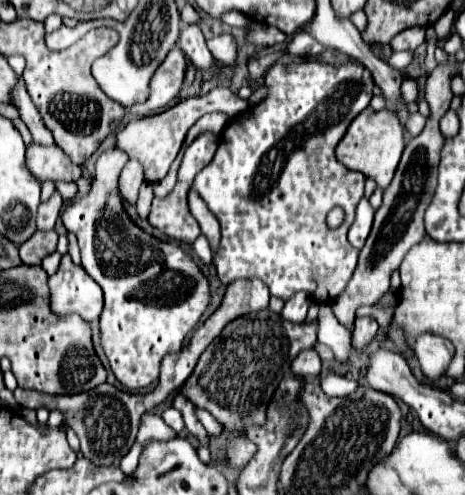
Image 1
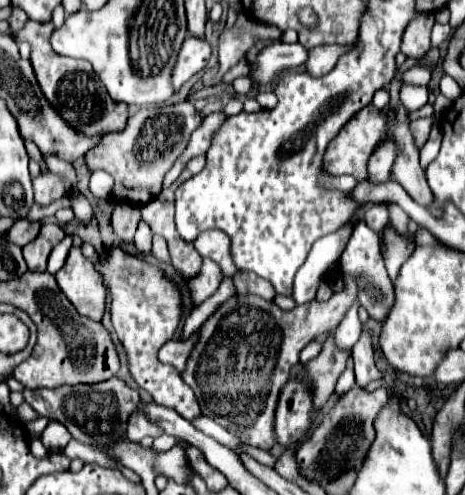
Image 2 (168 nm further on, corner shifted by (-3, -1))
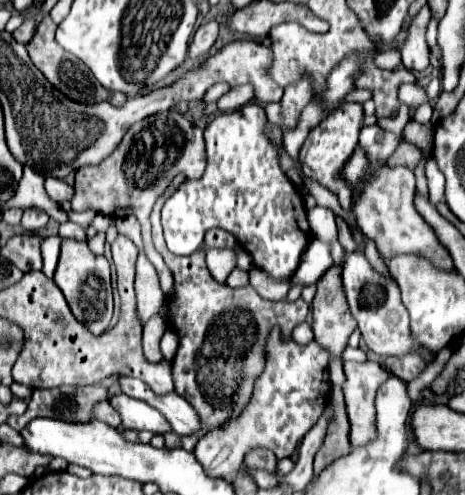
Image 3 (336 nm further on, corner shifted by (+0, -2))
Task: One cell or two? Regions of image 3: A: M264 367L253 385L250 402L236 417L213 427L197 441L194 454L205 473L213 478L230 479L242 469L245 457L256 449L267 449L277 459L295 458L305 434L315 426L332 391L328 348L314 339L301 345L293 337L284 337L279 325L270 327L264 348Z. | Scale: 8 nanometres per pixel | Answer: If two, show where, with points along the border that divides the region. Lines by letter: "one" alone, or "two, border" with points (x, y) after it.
A: one

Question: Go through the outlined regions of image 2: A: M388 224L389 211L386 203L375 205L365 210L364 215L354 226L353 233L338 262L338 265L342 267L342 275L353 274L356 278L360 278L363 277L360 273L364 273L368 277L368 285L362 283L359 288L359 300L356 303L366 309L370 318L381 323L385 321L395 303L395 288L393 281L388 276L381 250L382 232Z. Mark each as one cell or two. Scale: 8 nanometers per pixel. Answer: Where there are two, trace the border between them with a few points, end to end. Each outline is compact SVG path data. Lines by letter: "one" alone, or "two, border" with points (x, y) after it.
A: two, border (362, 216), (373, 229), (381, 233)

